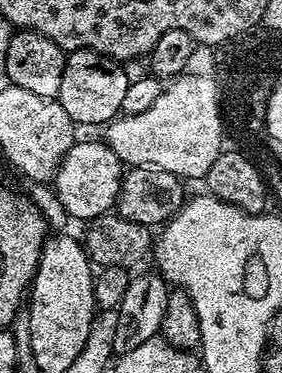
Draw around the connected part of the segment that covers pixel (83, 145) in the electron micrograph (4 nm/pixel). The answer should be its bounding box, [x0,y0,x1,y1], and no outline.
[54,140,124,223]

